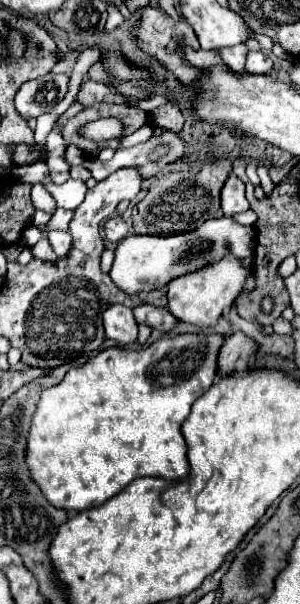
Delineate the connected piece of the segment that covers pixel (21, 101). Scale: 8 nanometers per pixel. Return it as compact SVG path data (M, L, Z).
M46 74L30 80L16 94L16 110L24 118L36 118L44 112L50 112L64 98L66 88L66 74Z

